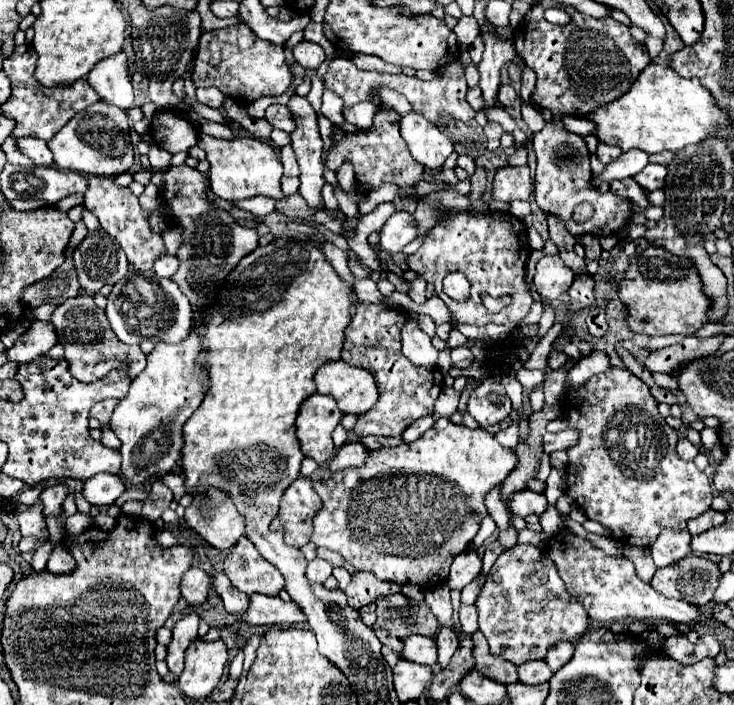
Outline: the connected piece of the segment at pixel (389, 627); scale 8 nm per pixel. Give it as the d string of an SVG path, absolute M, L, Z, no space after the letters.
M401 593L379 597L375 603L377 621L373 625L373 631L381 639L381 643L393 649L397 655L401 655L403 651L407 635L437 635L437 619L425 603L413 603Z

